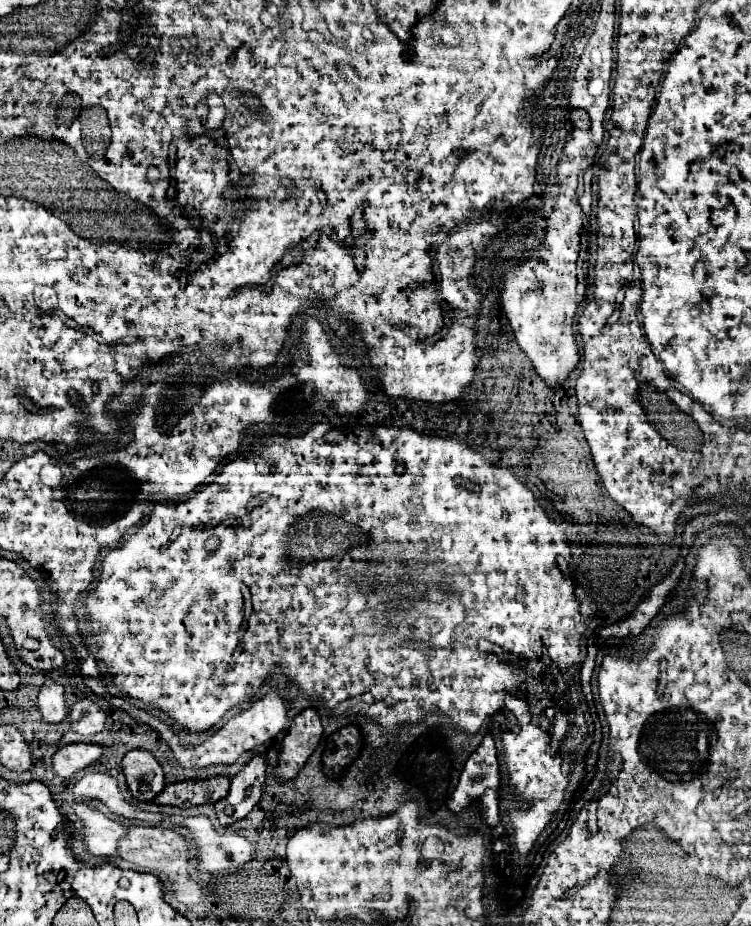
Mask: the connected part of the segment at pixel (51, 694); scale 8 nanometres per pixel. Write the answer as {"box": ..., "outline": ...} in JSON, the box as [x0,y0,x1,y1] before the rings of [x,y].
{"box":[38,681,68,723],"outline":[[[48,681],[40,687],[38,695],[38,709],[42,713],[42,719],[48,723],[60,723],[68,715],[66,707],[66,691],[64,685]]]}

